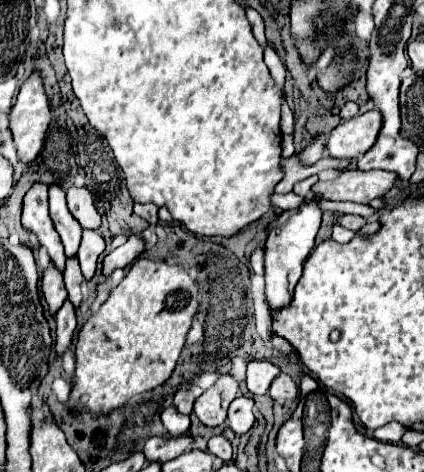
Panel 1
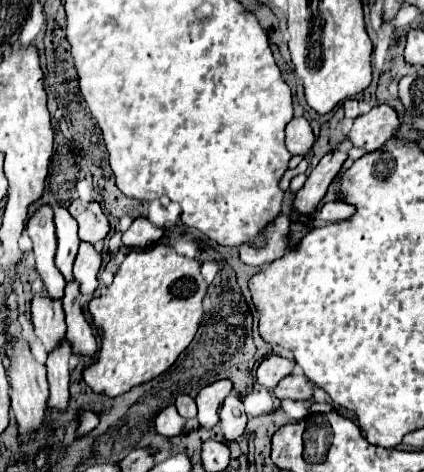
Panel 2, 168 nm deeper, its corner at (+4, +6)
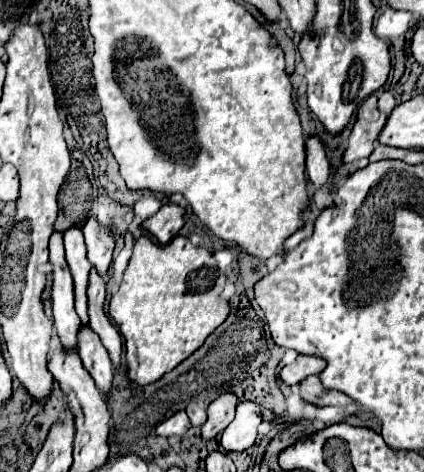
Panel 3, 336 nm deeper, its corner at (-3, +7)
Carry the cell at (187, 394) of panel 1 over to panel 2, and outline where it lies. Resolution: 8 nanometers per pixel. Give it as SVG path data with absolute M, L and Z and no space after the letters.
M186 394L178 396L178 398L176 398L176 408L178 408L178 412L180 412L184 418L194 418L194 416L196 416L196 402L194 402L192 396L186 396Z

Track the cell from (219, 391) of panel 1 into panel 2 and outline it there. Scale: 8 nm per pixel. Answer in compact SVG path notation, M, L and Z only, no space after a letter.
M216 380L198 392L198 396L196 396L198 420L204 428L214 428L218 424L220 406L222 406L224 398L230 394L230 390L232 390L230 380Z

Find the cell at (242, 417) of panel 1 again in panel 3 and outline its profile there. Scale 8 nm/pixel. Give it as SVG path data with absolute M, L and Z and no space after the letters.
M253 401L239 403L235 419L221 435L221 447L225 451L245 451L253 447L257 439L257 427L261 421L261 411Z

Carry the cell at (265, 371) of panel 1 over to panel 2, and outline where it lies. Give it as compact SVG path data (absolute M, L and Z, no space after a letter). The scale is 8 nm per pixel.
M270 354L256 368L256 382L262 384L262 386L266 386L266 388L274 388L292 370L294 370L294 360Z

